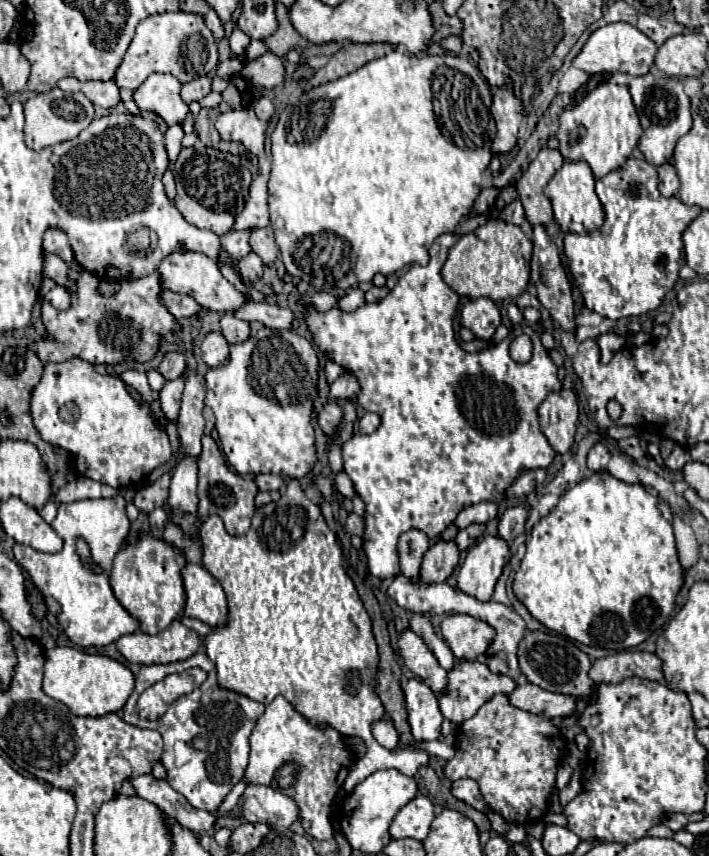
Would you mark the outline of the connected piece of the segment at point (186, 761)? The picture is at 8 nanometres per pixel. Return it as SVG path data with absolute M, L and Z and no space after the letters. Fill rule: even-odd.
M197 652L187 660L173 662L173 664L151 664L151 666L141 666L137 678L135 678L135 690L129 696L127 704L121 710L121 716L125 722L139 726L139 728L151 728L157 730L163 736L163 756L161 764L167 770L167 782L171 788L175 788L179 794L187 798L187 802L199 810L207 810L211 814L217 812L219 804L225 800L225 796L231 792L231 788L243 778L243 772L247 768L247 758L249 758L249 736L251 730L255 728L257 718L265 712L265 706L261 702L255 702L239 692L221 688L217 684L217 670L215 664L207 658L205 652ZM199 666L207 672L207 680L193 690L191 694L185 694L177 698L169 710L165 712L163 718L157 722L147 722L141 720L135 704L145 686L153 686L155 682L163 680L165 676Z

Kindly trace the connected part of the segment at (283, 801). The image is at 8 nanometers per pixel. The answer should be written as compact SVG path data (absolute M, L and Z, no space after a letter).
M247 784L243 792L243 816L247 822L269 822L273 828L289 828L299 820L293 798L265 784Z

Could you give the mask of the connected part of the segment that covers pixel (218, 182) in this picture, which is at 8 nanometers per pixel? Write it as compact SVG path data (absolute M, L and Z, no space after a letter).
M183 148L177 164L175 164L175 184L177 184L177 198L175 206L183 214L187 222L197 228L213 230L217 236L227 234L235 222L235 196L233 208L229 204L229 188L227 188L227 174L233 168L231 162L225 160L225 154L213 148Z

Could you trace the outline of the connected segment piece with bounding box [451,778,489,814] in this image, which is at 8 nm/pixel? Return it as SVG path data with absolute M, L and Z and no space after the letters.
M461 778L461 780L453 782L451 792L453 792L453 796L455 796L455 798L459 798L459 800L467 802L467 804L469 804L469 806L473 806L475 810L481 810L481 812L485 812L485 814L489 812L489 806L487 806L485 798L481 796L479 786L477 786L477 782L475 782L475 780L471 780L471 778Z

